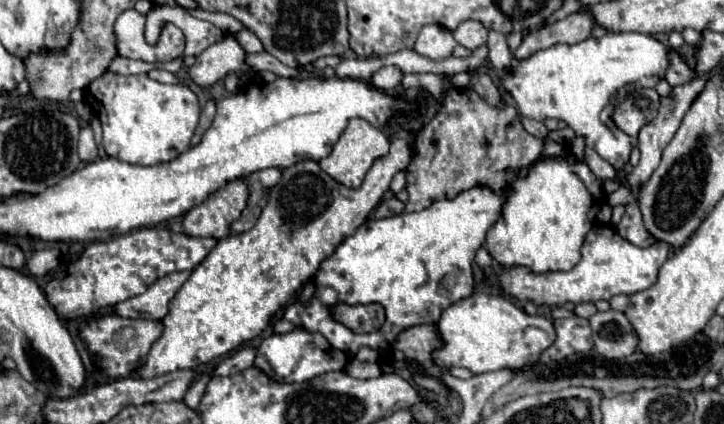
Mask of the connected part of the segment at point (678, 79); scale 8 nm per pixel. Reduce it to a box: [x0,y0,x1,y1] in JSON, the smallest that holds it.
[665,51,693,85]

